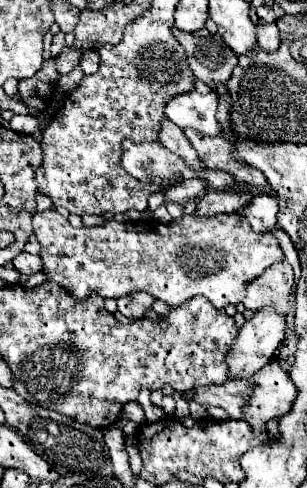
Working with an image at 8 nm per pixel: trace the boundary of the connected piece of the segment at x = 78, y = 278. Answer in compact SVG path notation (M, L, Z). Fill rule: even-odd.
M44 210L34 214L34 234L42 244L40 258L44 260L44 272L50 280L64 286L74 298L88 298L90 292L98 292L104 298L120 298L134 290L152 294L170 306L178 306L194 296L206 296L216 308L226 304L238 304L246 296L246 284L258 278L268 266L284 258L282 248L274 234L256 234L240 214L218 214L212 218L182 216L170 224L152 220L138 222L104 222L92 228L72 228L66 216L56 210Z

